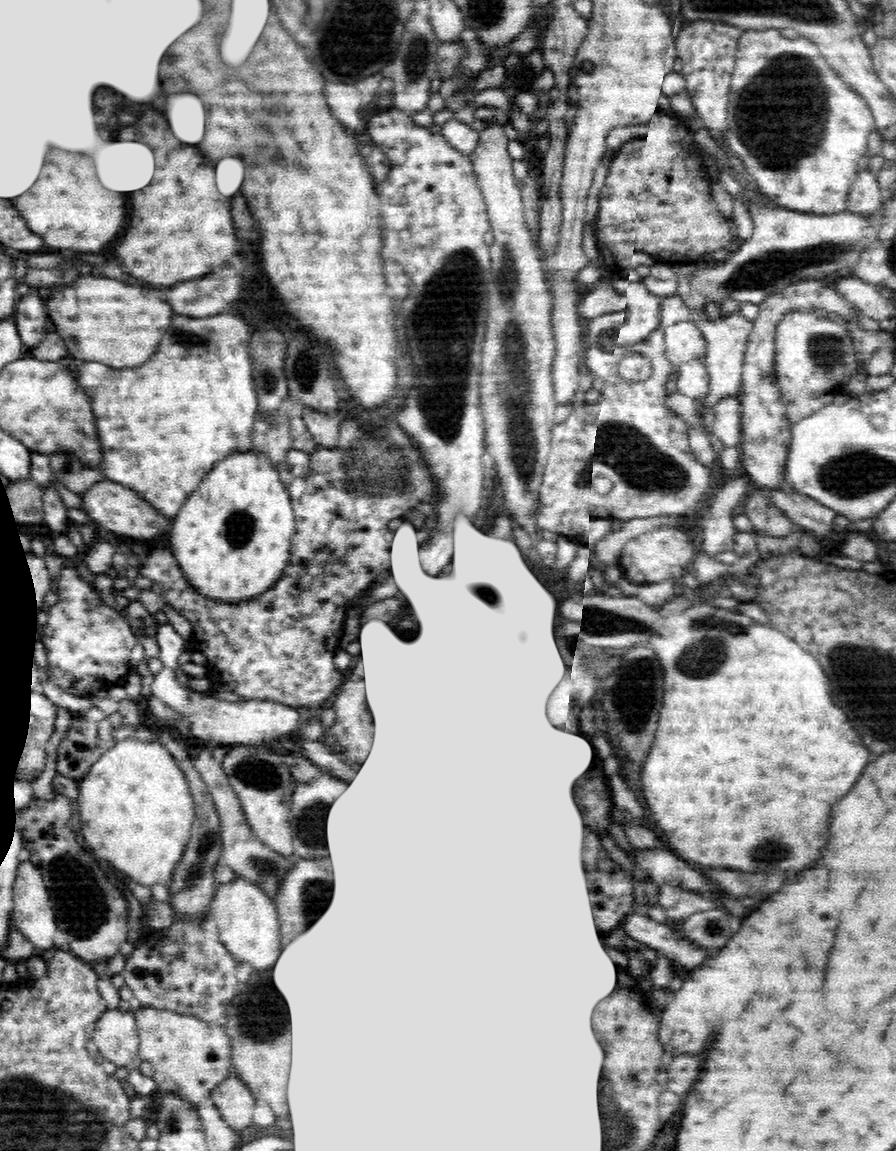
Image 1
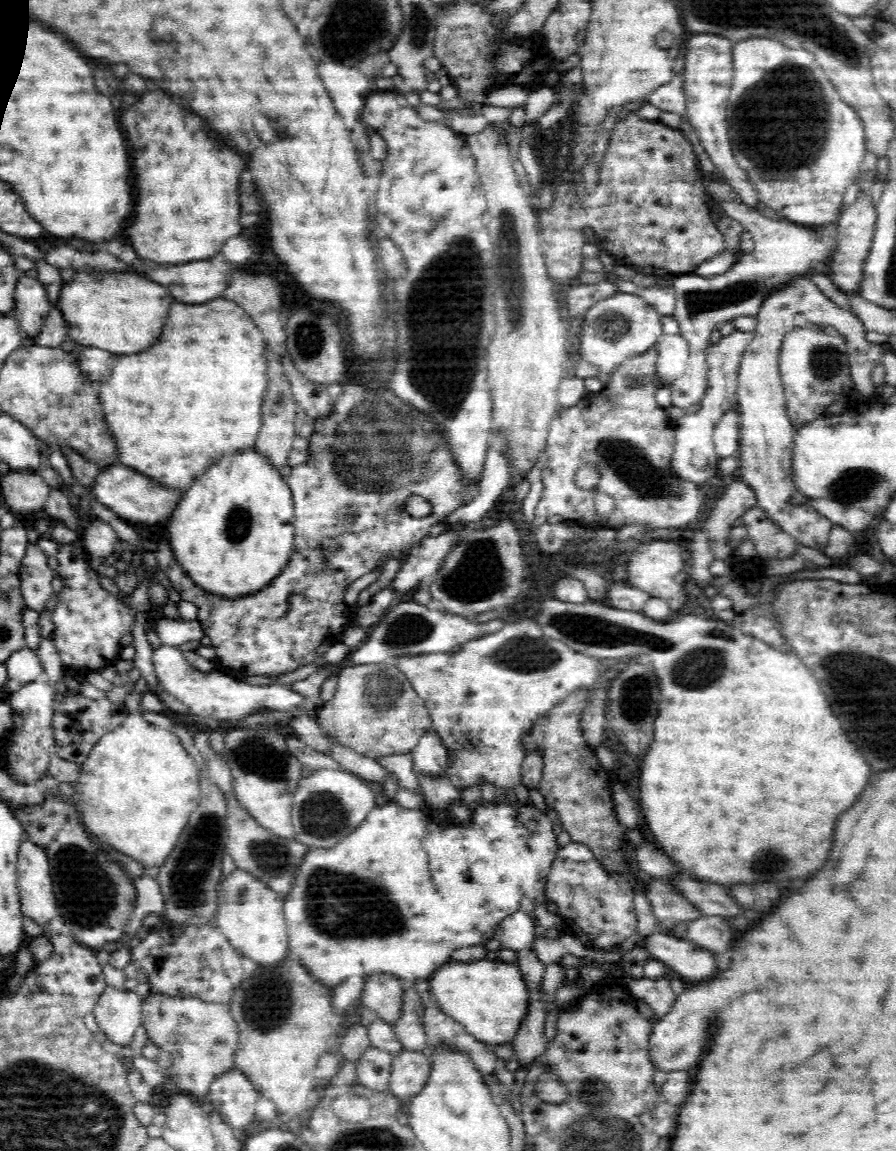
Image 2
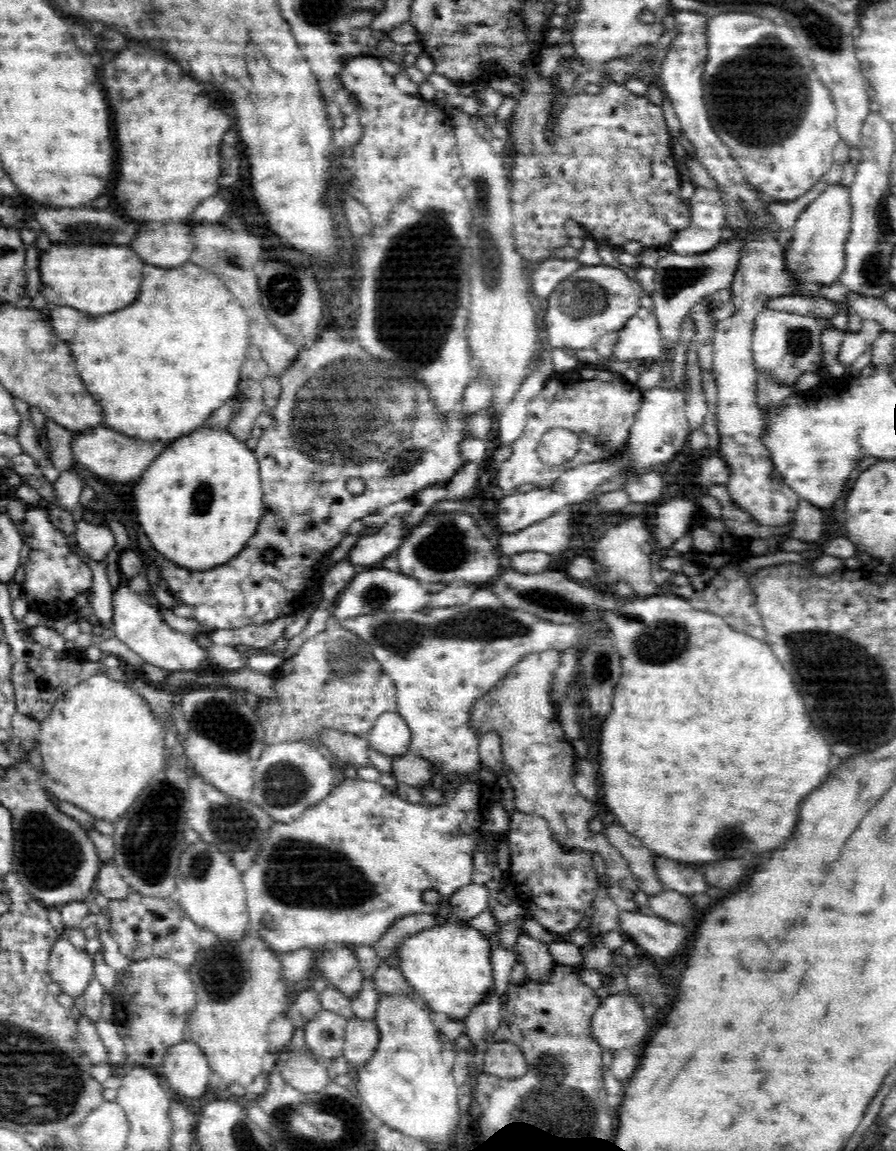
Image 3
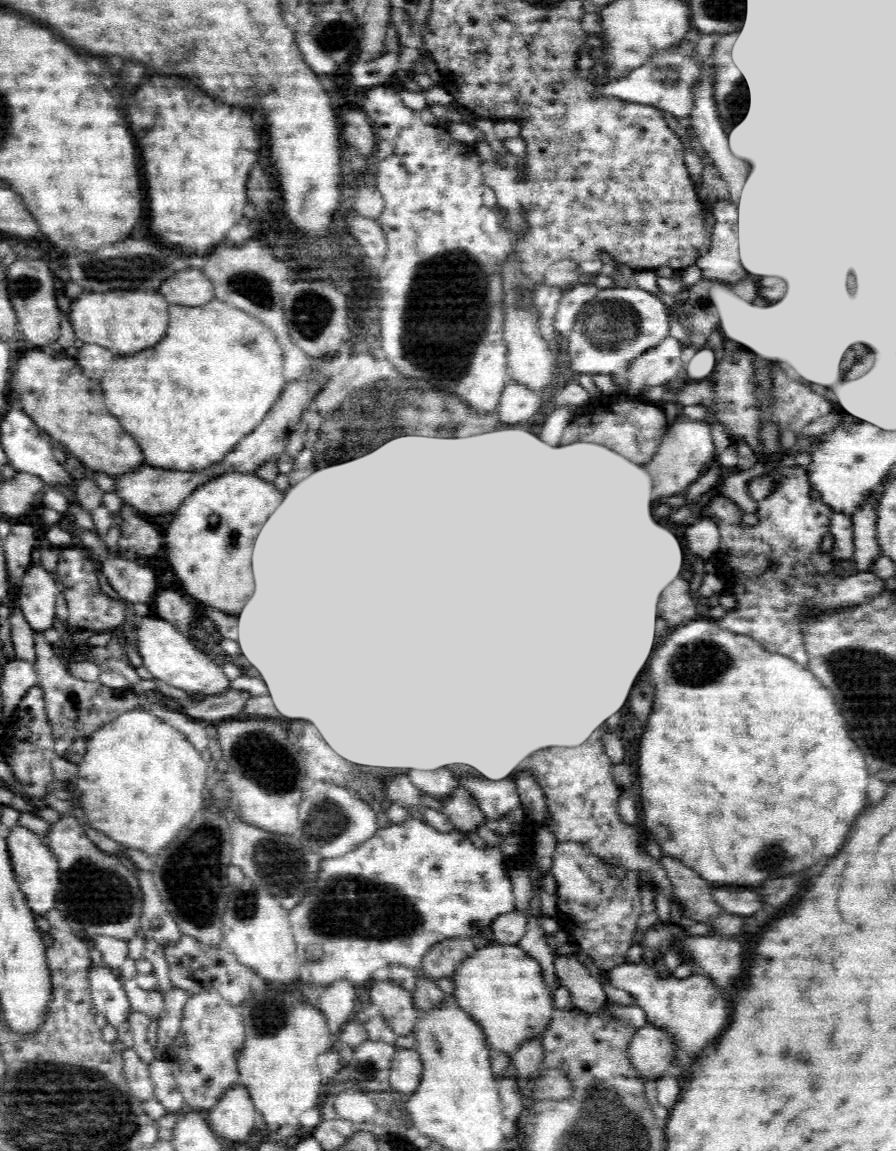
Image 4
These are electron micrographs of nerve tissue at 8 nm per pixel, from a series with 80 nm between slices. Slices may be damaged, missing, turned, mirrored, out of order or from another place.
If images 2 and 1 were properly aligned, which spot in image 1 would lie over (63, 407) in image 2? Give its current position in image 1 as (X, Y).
(61, 421)

